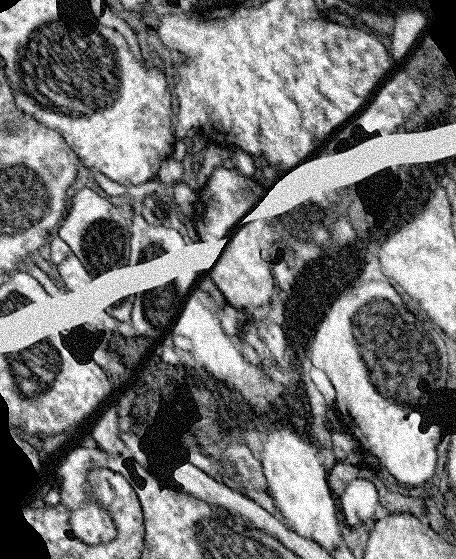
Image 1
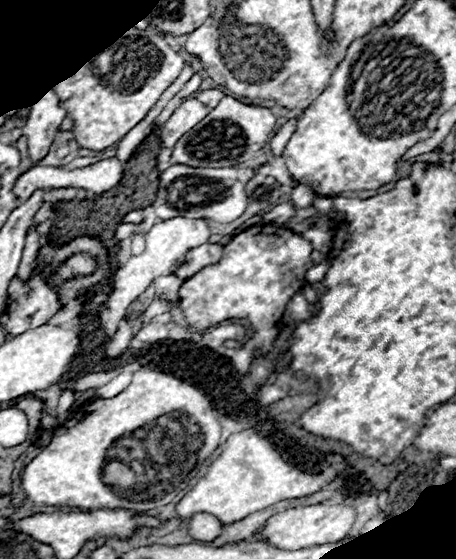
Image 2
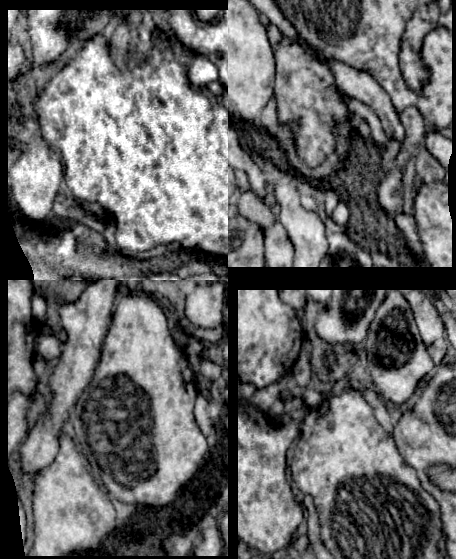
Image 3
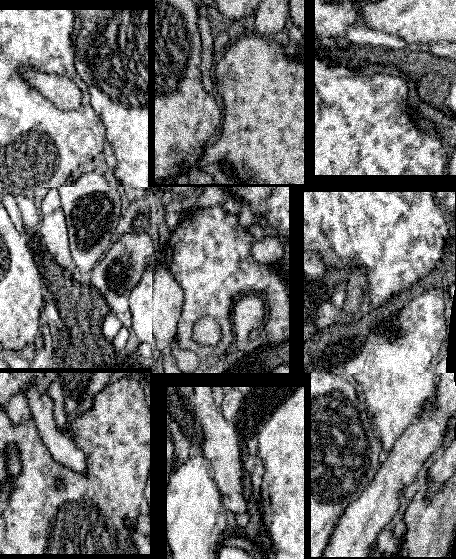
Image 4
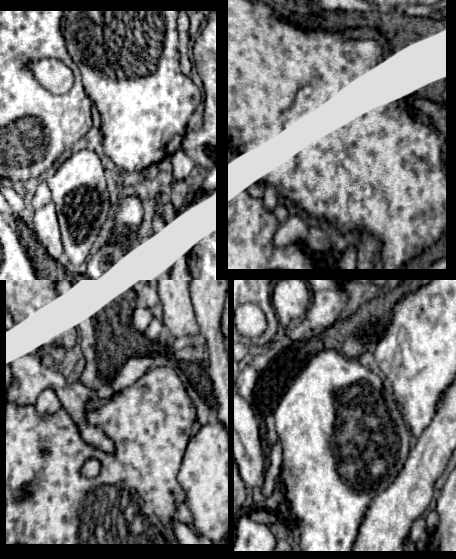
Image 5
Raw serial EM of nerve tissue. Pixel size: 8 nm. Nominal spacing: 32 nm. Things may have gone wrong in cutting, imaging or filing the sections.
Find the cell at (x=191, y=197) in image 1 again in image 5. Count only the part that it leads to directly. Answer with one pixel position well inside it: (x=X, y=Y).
(x=179, y=192)

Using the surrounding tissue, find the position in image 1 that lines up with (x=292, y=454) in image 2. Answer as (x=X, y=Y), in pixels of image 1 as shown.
(x=407, y=211)

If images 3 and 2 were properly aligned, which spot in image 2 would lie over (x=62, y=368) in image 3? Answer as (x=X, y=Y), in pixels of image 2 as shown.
(x=120, y=534)

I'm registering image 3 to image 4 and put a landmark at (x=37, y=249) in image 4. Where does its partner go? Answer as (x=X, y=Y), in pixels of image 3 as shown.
(x=442, y=303)

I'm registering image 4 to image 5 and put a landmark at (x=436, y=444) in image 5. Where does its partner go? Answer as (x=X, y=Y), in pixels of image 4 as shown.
(x=406, y=454)

